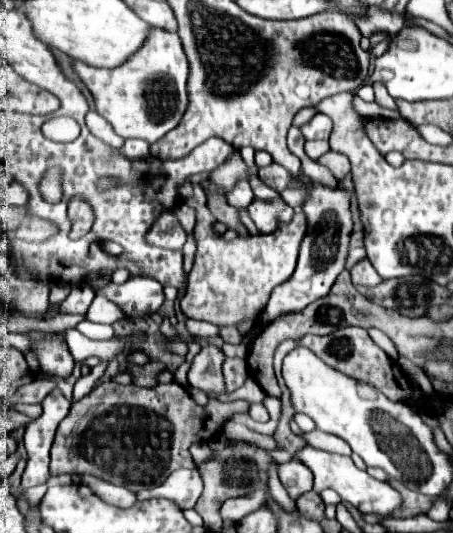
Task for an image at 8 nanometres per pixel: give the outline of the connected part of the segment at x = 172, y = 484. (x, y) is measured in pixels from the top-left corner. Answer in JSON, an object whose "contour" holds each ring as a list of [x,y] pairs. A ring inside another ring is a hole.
{"contour":[[[193,468],[193,470],[175,470],[161,486],[141,488],[136,494],[138,496],[141,494],[144,500],[163,496],[163,498],[175,500],[179,508],[187,510],[195,506],[201,492],[203,492],[203,480],[197,468]]]}

